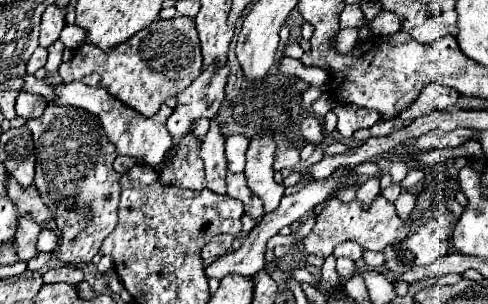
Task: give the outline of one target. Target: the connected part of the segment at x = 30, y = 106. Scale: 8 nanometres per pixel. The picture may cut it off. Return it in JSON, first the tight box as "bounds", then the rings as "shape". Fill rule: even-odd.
{"bounds":[16,91,46,119],"shape":[[[20,91],[18,99],[16,99],[16,113],[18,113],[18,117],[34,119],[34,117],[40,117],[44,109],[46,109],[46,101],[40,99],[40,95],[32,95],[32,93]]]}

